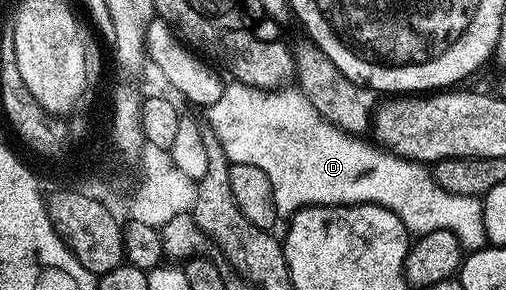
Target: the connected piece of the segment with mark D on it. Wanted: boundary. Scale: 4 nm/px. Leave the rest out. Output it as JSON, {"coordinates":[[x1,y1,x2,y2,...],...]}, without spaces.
{"coordinates":[[233,81,225,85,222,96,218,96,218,100,206,108,207,129,218,136,218,144,222,144,222,152,226,152,229,163,254,164,254,168,262,168,262,172,266,172,274,192,277,215,291,216,304,206,361,206,369,202,394,212,409,235,419,236,445,230,458,238,465,251,485,249,488,237,486,220,482,220,484,203,480,198,446,192,446,188,436,183,433,171,427,165,400,158,371,141,363,142,363,137,340,130,319,114,301,89,284,89,264,89]]}

